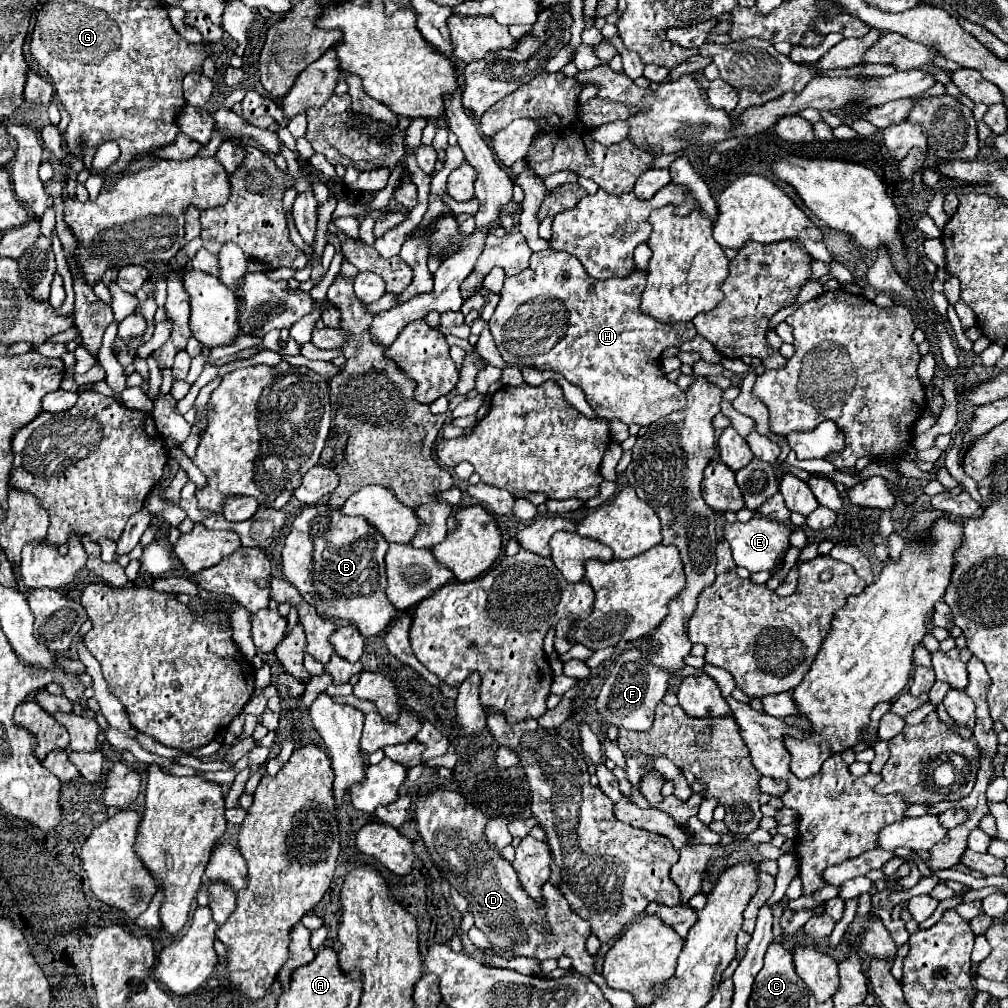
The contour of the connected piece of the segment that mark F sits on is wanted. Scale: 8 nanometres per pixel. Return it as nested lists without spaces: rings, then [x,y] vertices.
[[[632,647],[624,651],[614,667],[610,677],[606,679],[600,695],[598,695],[598,713],[604,723],[634,729],[634,731],[648,731],[652,727],[652,713],[656,705],[662,701],[662,695],[668,689],[670,673],[650,661],[646,661],[640,653],[640,649]]]

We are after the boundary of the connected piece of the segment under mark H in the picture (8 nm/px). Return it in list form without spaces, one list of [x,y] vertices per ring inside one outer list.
[[[544,249],[532,253],[530,265],[522,273],[504,281],[500,303],[488,325],[506,365],[552,369],[584,391],[586,401],[598,417],[644,427],[658,421],[660,417],[670,415],[672,411],[682,411],[686,407],[686,395],[676,383],[670,383],[660,369],[660,353],[662,349],[670,345],[682,345],[696,335],[694,323],[660,325],[660,321],[654,317],[640,313],[644,285],[646,275],[640,271],[634,271],[632,277],[626,279],[592,281],[576,257]]]

